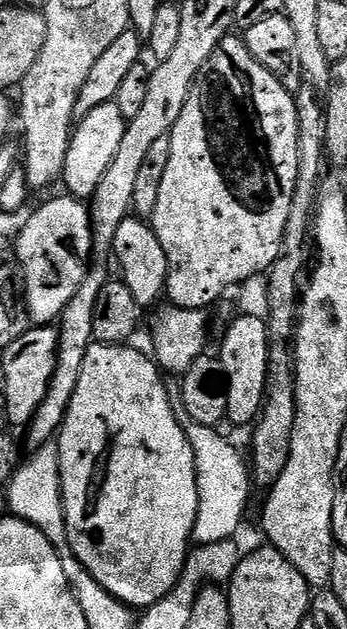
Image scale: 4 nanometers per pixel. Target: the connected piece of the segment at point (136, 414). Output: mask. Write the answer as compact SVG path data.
M92 343L84 355L84 367L80 367L80 379L76 383L76 391L70 400L66 412L66 421L56 438L58 446L58 462L60 463L60 483L62 484L62 509L66 512L66 530L68 543L72 543L72 551L76 559L116 599L129 605L135 611L145 611L158 600L168 595L181 578L187 554L192 549L193 527L198 513L197 463L193 455L192 443L182 429L173 413L169 402L168 391L163 374L153 360L150 361L138 349L129 349L129 344L104 345Z

